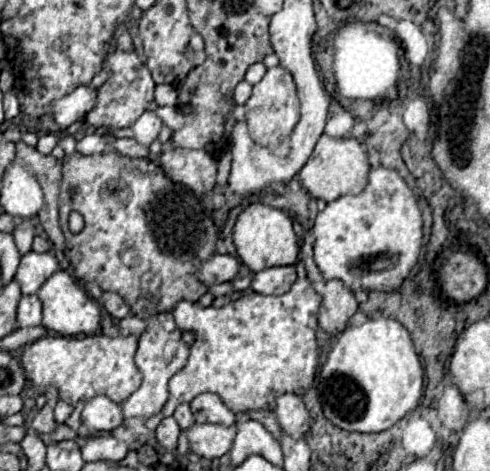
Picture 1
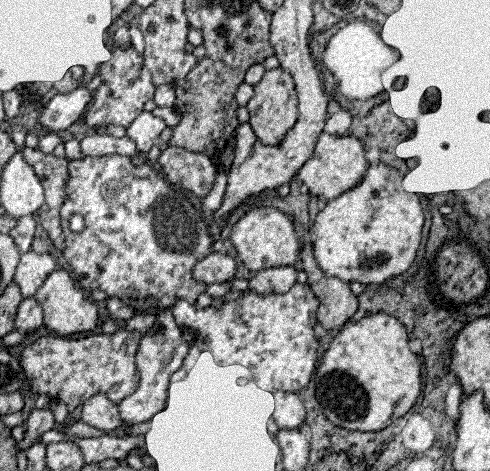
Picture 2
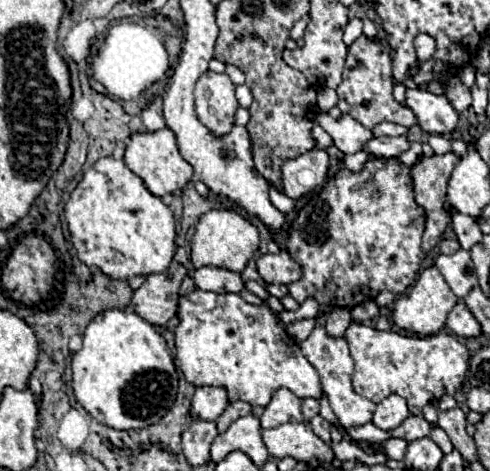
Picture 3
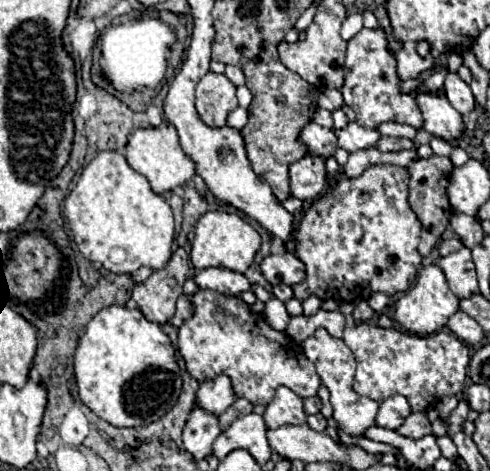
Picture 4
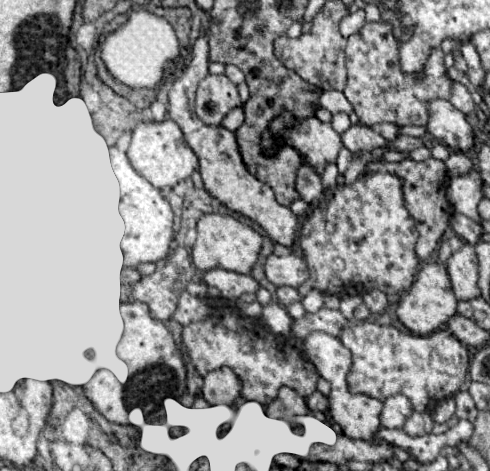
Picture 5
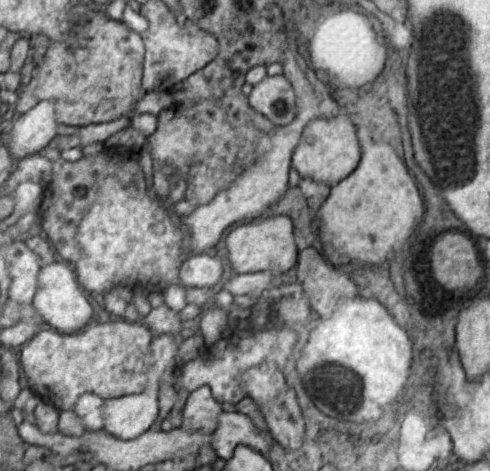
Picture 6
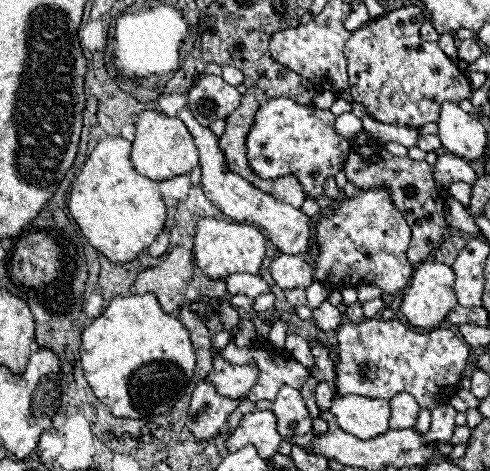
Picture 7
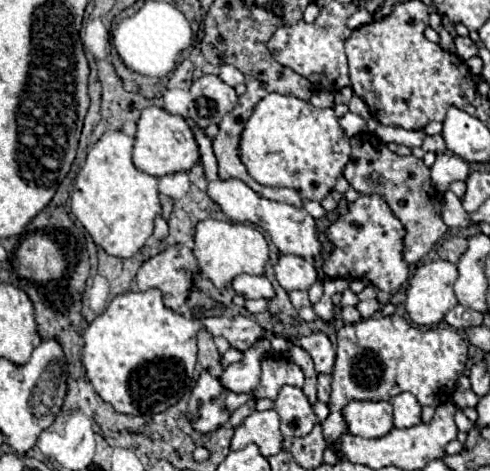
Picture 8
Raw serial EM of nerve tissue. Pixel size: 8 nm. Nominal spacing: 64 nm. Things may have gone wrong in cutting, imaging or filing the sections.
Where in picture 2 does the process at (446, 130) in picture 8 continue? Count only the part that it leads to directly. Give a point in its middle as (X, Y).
(63, 110)

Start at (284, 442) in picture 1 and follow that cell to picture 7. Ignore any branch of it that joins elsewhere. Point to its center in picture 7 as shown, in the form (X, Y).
(208, 411)

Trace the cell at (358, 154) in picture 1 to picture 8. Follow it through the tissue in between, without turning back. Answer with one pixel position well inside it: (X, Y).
(165, 144)

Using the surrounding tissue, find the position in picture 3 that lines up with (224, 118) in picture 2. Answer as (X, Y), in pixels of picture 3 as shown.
(265, 118)

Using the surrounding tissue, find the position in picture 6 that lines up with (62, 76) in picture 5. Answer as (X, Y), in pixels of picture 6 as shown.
(427, 76)

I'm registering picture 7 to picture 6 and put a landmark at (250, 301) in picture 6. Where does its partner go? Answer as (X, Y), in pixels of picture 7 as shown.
(239, 301)

